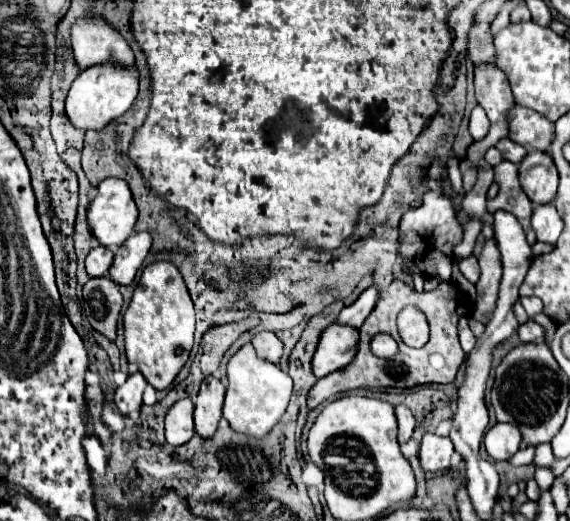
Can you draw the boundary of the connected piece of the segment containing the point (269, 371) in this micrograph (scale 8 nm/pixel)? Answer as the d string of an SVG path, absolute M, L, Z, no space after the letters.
M252 344L242 346L228 360L228 390L224 402L224 418L230 426L242 434L250 434L254 438L264 438L274 424L286 412L286 406L292 396L292 378L284 374L276 364L256 356Z

